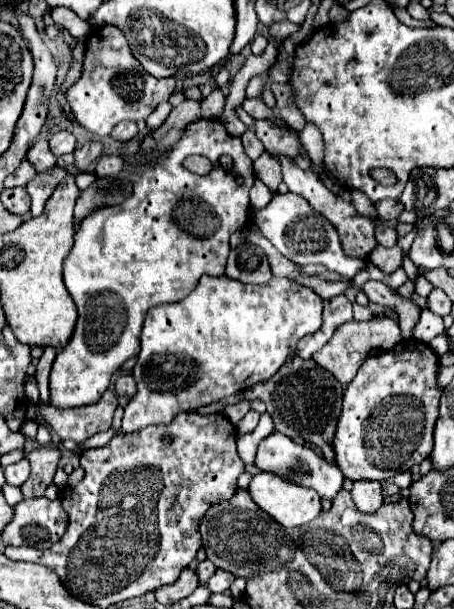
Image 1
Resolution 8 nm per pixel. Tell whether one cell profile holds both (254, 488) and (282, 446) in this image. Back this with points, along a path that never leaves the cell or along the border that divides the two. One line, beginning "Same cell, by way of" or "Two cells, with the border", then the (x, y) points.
Two cells, with the border (260, 471), (287, 476), (291, 481), (317, 491), (322, 500)

